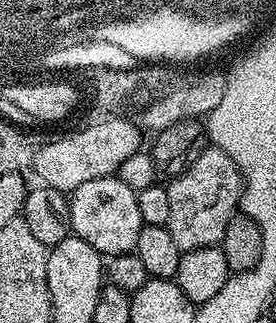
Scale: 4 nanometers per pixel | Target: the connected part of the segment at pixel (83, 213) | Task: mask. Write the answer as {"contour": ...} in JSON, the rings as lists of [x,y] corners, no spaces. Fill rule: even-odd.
{"contour":[[[119,176],[90,179],[82,187],[73,189],[70,194],[72,203],[72,232],[81,237],[94,251],[105,258],[131,253],[136,248],[138,231],[143,227],[142,211],[138,211],[137,190],[126,187]]]}

